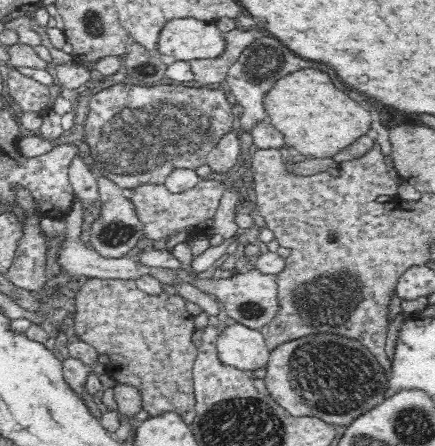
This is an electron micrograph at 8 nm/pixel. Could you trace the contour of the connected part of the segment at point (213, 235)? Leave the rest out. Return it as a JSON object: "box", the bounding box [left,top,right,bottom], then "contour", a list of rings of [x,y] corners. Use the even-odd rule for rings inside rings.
{"box":[208,189,242,245],"contour":[[[233,189],[223,193],[219,208],[213,217],[213,227],[208,237],[210,245],[220,245],[224,239],[242,232],[236,223],[238,203],[240,203],[240,191]]]}

